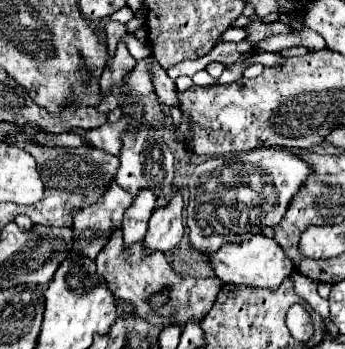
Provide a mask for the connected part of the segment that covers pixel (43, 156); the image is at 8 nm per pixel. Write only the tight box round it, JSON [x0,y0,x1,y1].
[20,139,118,227]

